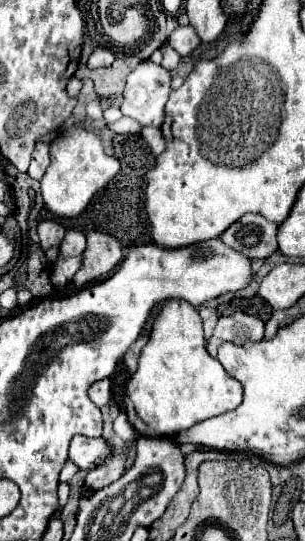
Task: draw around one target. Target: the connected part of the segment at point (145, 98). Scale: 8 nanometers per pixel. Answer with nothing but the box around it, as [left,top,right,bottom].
[121,60,171,126]

